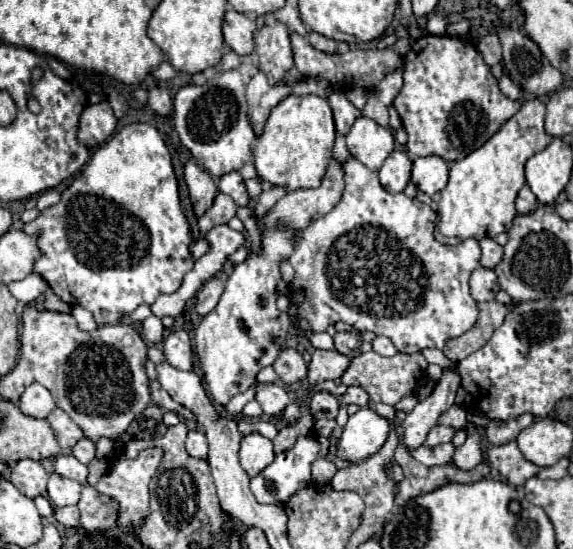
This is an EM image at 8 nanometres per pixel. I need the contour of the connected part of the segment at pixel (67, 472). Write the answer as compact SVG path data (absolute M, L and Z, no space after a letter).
M75 456L55 458L55 472L63 478L71 478L77 482L85 482L85 478L87 478L87 466L81 464Z

